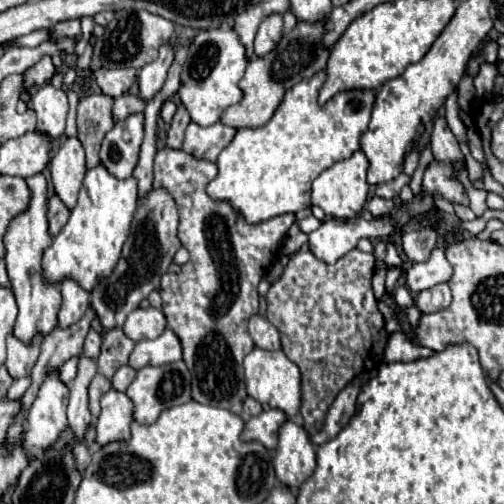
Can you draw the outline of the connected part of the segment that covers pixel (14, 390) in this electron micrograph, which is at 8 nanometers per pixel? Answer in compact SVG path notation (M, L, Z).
M24 375L24 377L16 379L16 381L12 383L12 387L8 389L8 397L10 397L10 399L18 399L18 397L22 397L24 391L30 387L30 383L32 383L32 377L30 377L30 375Z

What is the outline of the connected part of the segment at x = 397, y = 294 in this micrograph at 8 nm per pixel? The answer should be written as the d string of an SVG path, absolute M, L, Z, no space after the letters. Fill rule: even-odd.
M398 287L394 291L394 301L398 303L398 307L412 307L414 305L414 299L406 287Z

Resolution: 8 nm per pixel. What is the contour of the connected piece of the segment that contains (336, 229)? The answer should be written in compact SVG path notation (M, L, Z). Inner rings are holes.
M328 217L310 233L310 251L324 263L336 263L342 255L356 247L362 237L388 237L396 231L392 219L334 219Z

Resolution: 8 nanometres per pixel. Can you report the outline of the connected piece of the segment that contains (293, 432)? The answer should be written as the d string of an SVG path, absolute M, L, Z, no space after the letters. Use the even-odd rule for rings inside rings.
M284 421L278 431L278 451L274 455L276 477L282 485L298 489L316 469L316 451L306 429L294 421Z

